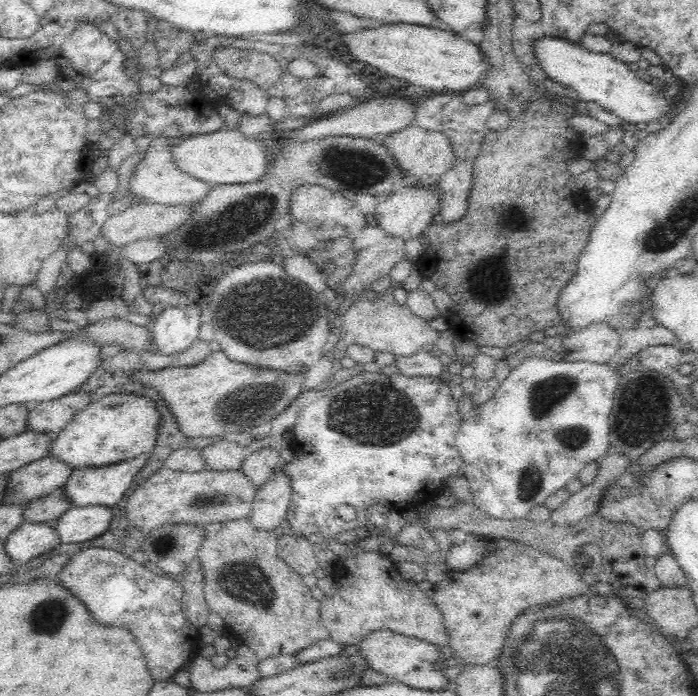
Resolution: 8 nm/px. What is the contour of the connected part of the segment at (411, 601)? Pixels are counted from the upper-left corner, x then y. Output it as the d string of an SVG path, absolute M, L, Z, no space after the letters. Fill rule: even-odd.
M364 552L356 557L338 558L344 568L338 574L336 582L338 590L332 596L325 597L319 602L320 620L324 628L329 632L329 639L344 645L357 645L359 640L369 632L386 629L397 632L402 636L414 637L418 640L428 641L436 647L447 645L447 634L443 629L442 615L433 601L420 591L417 583L405 579L396 567L396 564L388 557L382 557L379 552Z

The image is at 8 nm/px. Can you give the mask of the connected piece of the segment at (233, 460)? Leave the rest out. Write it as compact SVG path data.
M224 438L200 451L205 468L212 471L238 471L241 460L247 454L245 447L236 444L232 439Z

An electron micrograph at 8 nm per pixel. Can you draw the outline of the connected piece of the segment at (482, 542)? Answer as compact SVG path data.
M467 533L459 545L452 545L446 553L447 569L466 571L484 561L494 550L494 541L481 534Z

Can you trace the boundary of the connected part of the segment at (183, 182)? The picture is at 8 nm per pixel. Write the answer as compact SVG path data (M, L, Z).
M153 137L146 150L146 156L131 172L129 191L133 196L152 200L154 204L190 205L196 200L202 200L208 194L210 184L182 174L176 168L169 151L170 142L166 137Z

